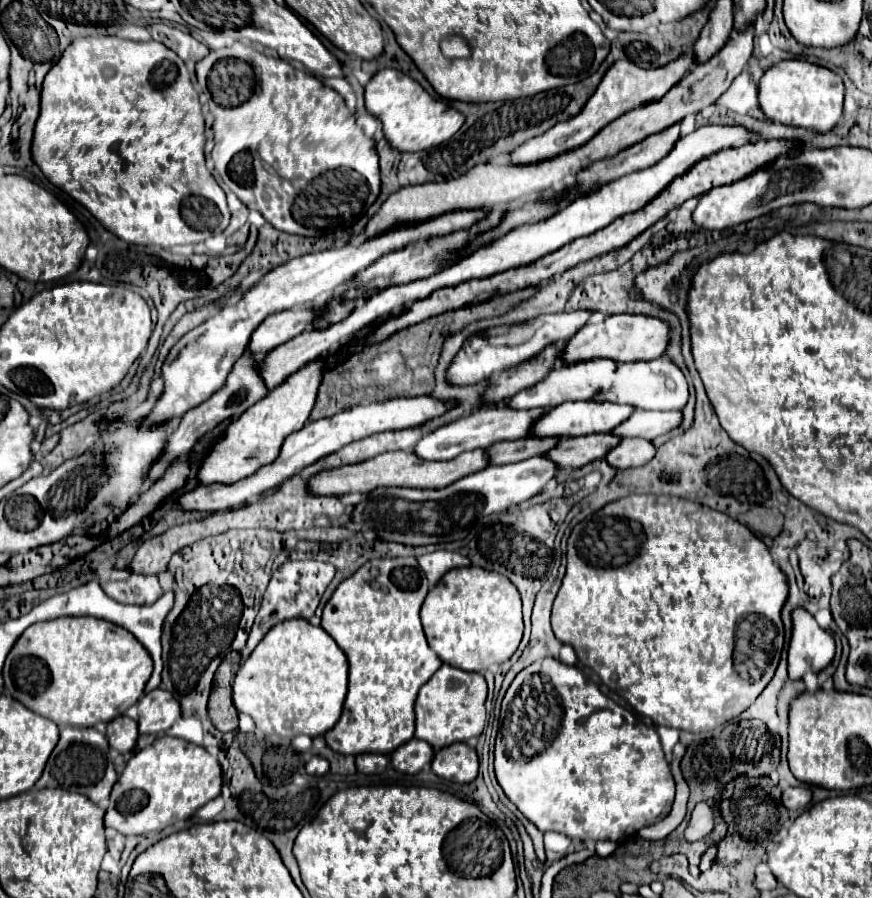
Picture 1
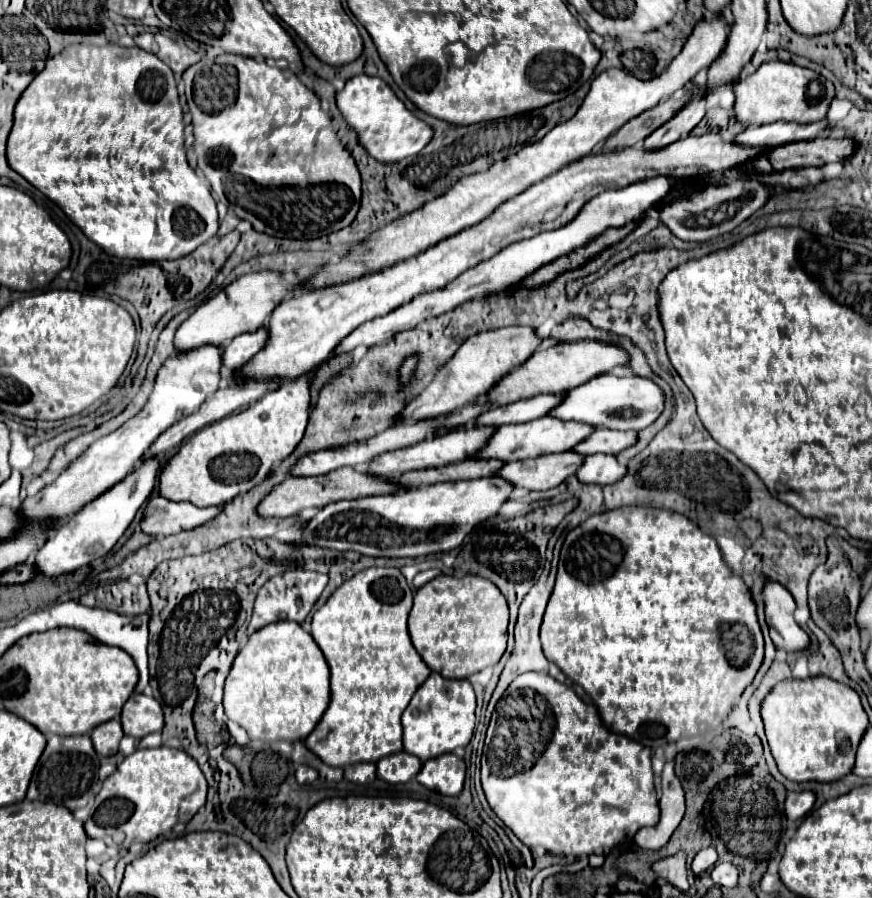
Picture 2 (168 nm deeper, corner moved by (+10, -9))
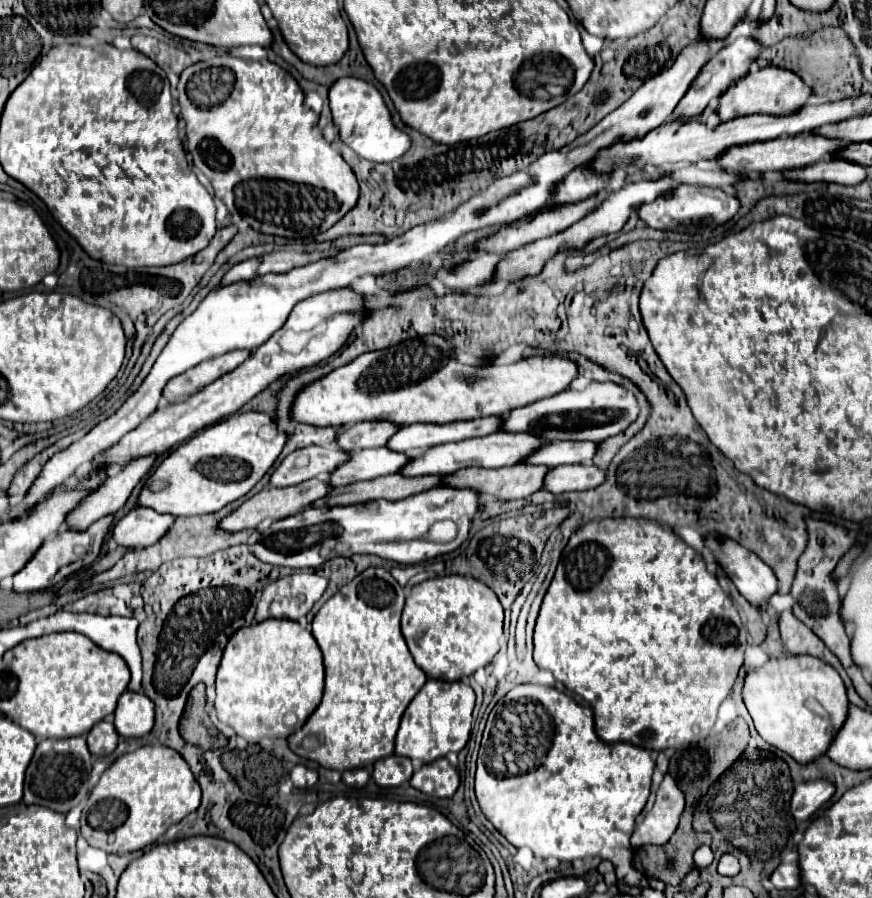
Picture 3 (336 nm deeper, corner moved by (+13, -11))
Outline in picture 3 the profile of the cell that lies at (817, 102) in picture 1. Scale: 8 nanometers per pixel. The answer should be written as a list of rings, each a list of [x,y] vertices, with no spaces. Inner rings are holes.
[[[764,67],[736,79],[734,85],[730,85],[720,95],[716,113],[720,121],[734,119],[738,115],[752,115],[752,113],[790,115],[790,111],[798,111],[798,107],[802,107],[810,95],[812,95],[812,89],[802,79],[798,79],[798,75],[794,75],[792,71],[786,71],[780,67]]]

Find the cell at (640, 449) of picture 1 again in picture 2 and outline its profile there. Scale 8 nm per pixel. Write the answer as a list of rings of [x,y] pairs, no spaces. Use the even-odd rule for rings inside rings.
[[[595,453],[585,457],[585,465],[577,471],[579,481],[595,483],[595,485],[609,485],[619,481],[627,473],[627,467],[617,461],[615,455]]]

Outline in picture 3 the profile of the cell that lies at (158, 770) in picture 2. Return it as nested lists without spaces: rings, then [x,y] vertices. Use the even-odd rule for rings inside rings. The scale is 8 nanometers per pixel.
[[[146,745],[132,753],[126,753],[118,757],[100,777],[96,787],[90,793],[90,799],[84,807],[84,821],[82,823],[82,835],[86,841],[94,847],[104,849],[106,853],[116,853],[120,847],[126,853],[138,851],[150,843],[154,843],[160,835],[166,833],[166,829],[178,821],[182,821],[186,815],[196,811],[200,807],[200,787],[194,779],[190,767],[184,763],[182,755],[174,749],[168,749],[164,745]]]

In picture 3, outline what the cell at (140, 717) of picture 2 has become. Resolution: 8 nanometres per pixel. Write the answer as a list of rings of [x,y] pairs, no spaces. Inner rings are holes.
[[[124,691],[114,711],[114,727],[122,737],[144,737],[154,725],[154,703],[144,693]]]

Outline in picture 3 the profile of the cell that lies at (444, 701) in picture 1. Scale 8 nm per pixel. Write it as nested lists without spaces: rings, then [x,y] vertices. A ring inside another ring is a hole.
[[[428,679],[404,711],[396,735],[396,753],[406,755],[408,759],[420,759],[422,763],[432,763],[434,759],[446,757],[450,751],[462,751],[473,725],[474,699],[472,687],[462,681]]]

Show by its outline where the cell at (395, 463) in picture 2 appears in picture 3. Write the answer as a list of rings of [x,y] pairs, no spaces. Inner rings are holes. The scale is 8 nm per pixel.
[[[388,447],[354,451],[344,465],[330,473],[328,487],[344,487],[356,481],[398,473],[406,465],[406,461],[410,461],[408,455],[394,453]]]

